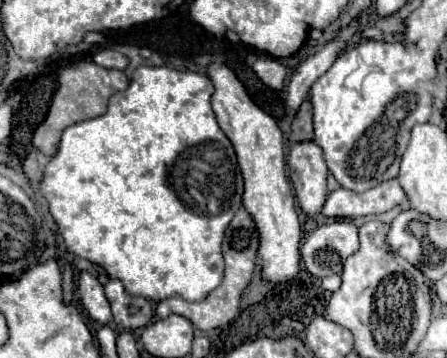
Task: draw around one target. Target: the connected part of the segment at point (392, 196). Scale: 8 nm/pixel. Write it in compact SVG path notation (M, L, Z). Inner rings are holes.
M398 179L384 181L378 187L368 189L364 193L354 193L344 187L338 187L328 195L322 207L322 215L346 217L346 219L364 217L364 215L382 215L394 209L396 205L400 205L404 199L406 199L406 193L400 187Z

